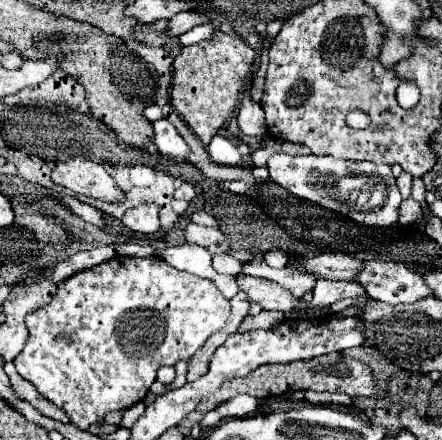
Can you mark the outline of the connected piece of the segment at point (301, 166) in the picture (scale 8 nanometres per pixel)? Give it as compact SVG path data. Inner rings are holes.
M278 153L268 159L266 167L270 171L270 179L290 191L294 197L342 213L366 227L388 229L398 223L400 191L396 187L396 179L392 175L390 165L376 165L370 161L334 161L332 157L318 155L292 157Z

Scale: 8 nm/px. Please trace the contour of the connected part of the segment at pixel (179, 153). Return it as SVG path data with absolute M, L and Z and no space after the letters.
M166 119L152 121L152 129L154 129L154 145L158 147L158 151L162 155L188 161L188 157L190 157L188 145L184 143L184 139L178 135L178 131Z

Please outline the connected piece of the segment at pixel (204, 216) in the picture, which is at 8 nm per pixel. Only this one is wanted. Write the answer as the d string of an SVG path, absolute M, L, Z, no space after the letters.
M196 209L192 215L190 215L190 219L194 221L194 223L198 223L198 225L208 225L208 227L216 227L216 221L214 221L214 217L210 217L204 209Z

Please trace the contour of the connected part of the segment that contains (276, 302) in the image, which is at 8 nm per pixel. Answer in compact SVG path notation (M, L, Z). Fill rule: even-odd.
M236 275L238 291L246 293L246 299L250 303L258 303L262 309L276 309L276 311L290 311L300 301L292 297L288 289L282 289L274 281L250 277L250 275Z

